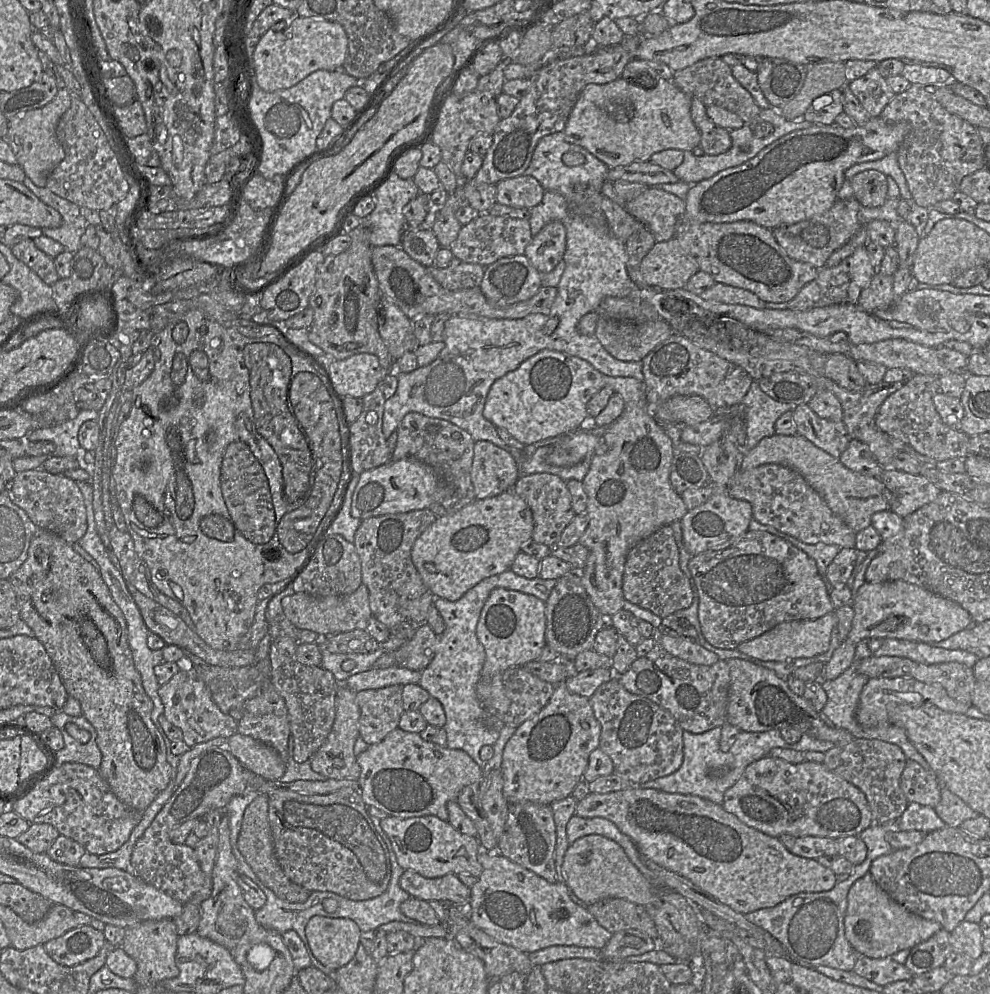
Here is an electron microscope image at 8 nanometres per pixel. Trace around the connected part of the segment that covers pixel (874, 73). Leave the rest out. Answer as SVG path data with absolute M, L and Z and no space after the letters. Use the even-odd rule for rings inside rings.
M877 68L869 70L864 76L847 83L846 86L858 98L871 118L879 117L896 95Z

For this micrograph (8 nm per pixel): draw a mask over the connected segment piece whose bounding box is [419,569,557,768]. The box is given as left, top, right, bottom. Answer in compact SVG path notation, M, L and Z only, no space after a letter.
M509 569L485 578L457 601L444 598L435 598L433 601L446 627L442 634L437 635L433 660L422 671L419 684L431 697L439 700L444 708L446 723L443 729L447 733L446 747L465 751L481 768L486 762L480 758L480 749L485 745L493 746L500 733L497 729L486 726L485 719L492 715L482 707L476 693L476 686L486 659L485 649L476 634L481 610L490 593L496 588L519 591L546 602L556 583L556 579L540 577L527 579Z

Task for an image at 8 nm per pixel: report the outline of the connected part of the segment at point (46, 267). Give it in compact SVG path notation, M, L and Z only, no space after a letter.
M33 239L23 240L12 246L11 250L21 262L34 271L47 285L52 286L59 280L54 259L39 250Z

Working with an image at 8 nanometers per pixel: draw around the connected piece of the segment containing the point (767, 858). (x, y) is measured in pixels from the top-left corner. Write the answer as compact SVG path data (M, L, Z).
M632 785L628 789L606 794L590 793L577 803L575 814L582 818L601 817L610 820L634 841L648 859L687 878L737 913L748 914L774 907L802 892L828 891L837 883L837 875L816 859L792 854L779 838L768 836L745 825L736 816L726 812L721 804L698 796L671 794Z

